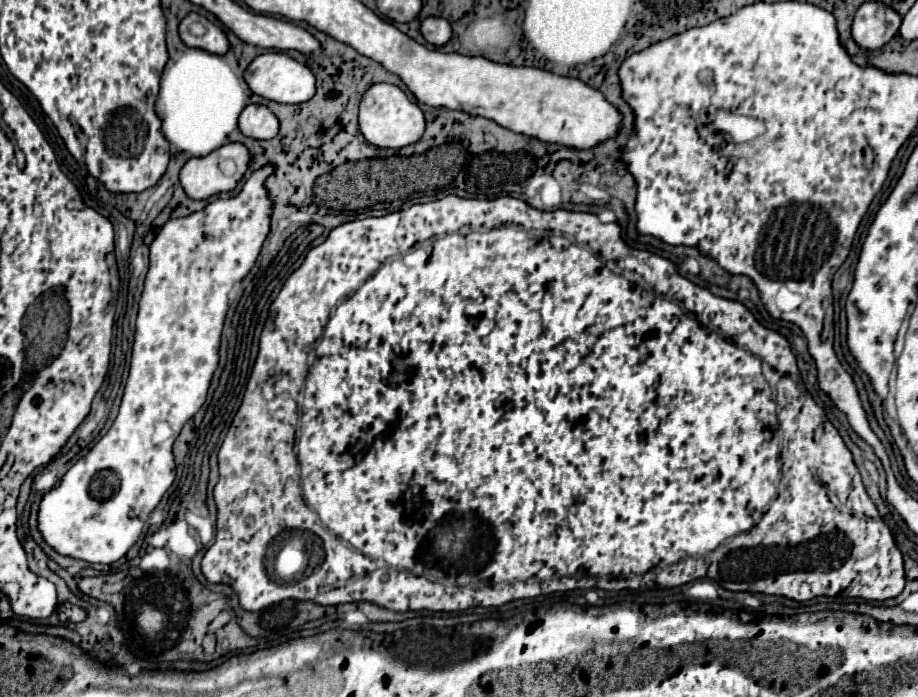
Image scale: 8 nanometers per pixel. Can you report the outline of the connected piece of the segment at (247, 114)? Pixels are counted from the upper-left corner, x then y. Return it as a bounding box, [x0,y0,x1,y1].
[239,104,277,140]

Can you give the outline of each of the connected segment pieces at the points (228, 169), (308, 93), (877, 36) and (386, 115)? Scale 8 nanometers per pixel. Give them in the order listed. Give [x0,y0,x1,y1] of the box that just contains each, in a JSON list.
[[181,142,253,200],[245,52,315,104],[853,2,901,50],[359,84,425,148]]

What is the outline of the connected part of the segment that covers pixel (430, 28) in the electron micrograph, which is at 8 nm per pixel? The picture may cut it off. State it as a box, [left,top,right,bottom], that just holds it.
[421,18,453,46]

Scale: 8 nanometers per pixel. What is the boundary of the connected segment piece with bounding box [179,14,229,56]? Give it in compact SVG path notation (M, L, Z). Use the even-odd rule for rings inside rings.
M201 14L185 16L183 22L179 24L179 34L181 34L181 40L191 48L199 48L199 50L205 50L205 52L211 52L211 54L217 54L217 56L227 54L227 50L229 50L229 40L227 40L225 32ZM193 22L201 22L207 28L207 32L203 36L191 34L189 24L193 24Z

